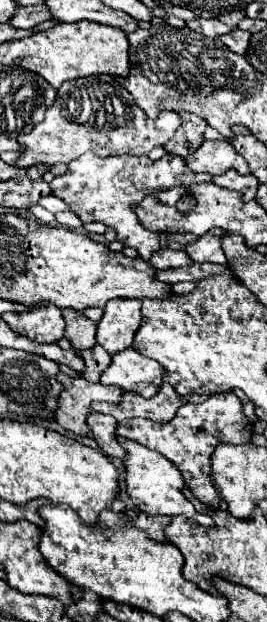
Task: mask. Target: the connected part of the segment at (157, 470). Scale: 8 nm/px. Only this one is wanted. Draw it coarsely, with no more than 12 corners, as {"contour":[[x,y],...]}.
{"contour":[[124,436],[126,494],[146,514],[214,520],[184,498],[176,466]]}

